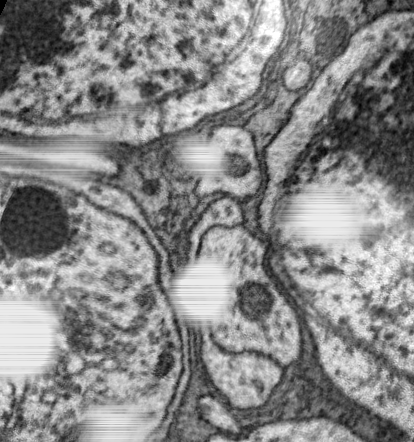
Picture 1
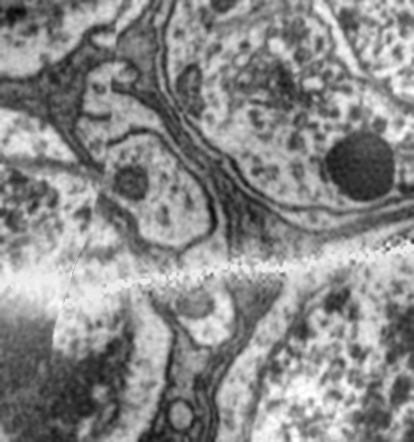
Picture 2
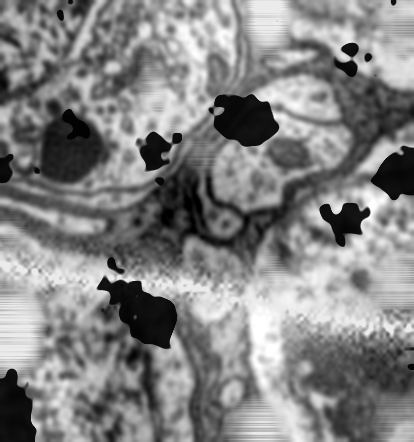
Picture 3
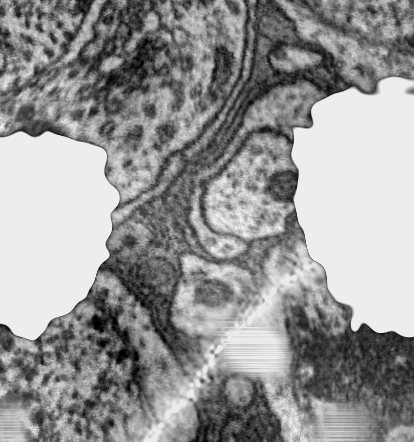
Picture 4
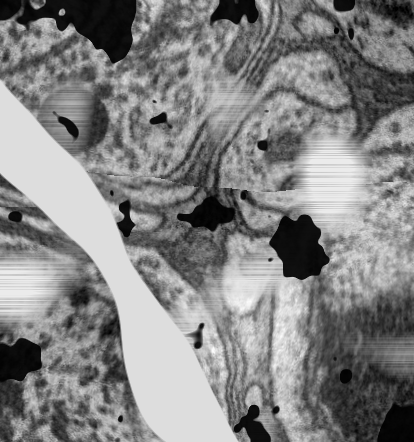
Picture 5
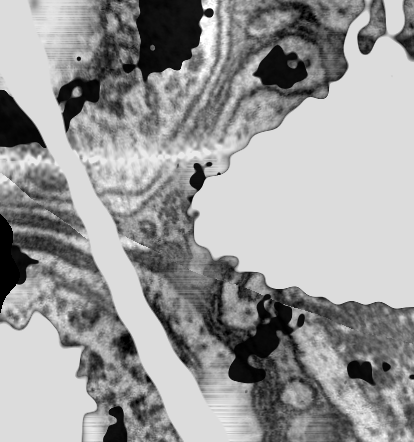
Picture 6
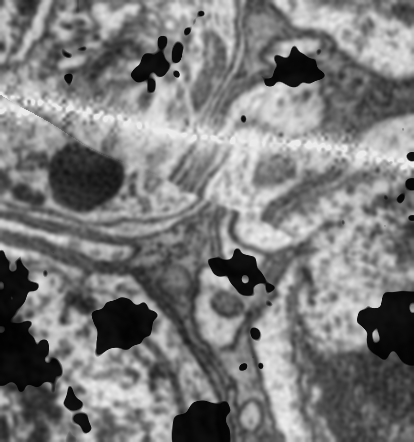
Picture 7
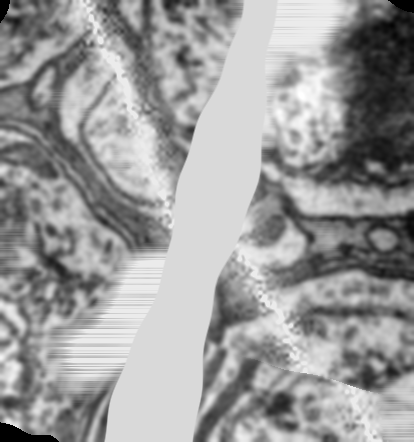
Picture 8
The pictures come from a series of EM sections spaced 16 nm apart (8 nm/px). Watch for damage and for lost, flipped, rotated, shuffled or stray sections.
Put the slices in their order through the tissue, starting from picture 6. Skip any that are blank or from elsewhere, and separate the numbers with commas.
6, 1, 4, 3, 2, 8, 7, 5

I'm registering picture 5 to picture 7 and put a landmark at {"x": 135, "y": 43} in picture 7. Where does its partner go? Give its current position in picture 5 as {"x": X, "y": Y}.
{"x": 172, "y": 27}

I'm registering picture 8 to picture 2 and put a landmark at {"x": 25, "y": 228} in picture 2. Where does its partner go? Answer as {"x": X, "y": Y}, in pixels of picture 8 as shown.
{"x": 216, "y": 9}

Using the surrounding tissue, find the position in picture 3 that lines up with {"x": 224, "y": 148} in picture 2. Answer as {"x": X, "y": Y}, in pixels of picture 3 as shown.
{"x": 190, "y": 129}

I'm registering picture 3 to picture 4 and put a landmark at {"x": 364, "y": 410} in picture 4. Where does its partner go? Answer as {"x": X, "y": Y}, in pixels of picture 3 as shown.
{"x": 369, "y": 405}

